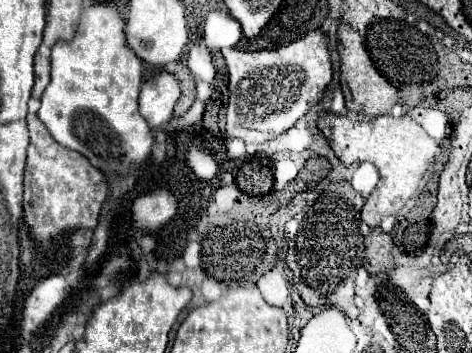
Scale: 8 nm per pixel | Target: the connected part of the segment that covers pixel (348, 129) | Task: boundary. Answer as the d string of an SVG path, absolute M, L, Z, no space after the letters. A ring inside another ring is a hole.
M328 113L318 119L318 129L326 135L330 147L344 165L350 165L352 161L370 161L380 171L380 183L376 191L366 199L362 209L362 221L370 229L380 227L380 221L384 217L398 213L406 205L406 201L418 191L424 175L428 174L428 179L431 181L438 180L437 163L435 162L434 167L432 161L436 143L418 123L412 123L412 119L392 117L392 115L384 115L376 119L364 119L364 117L354 119L348 115L340 117Z

